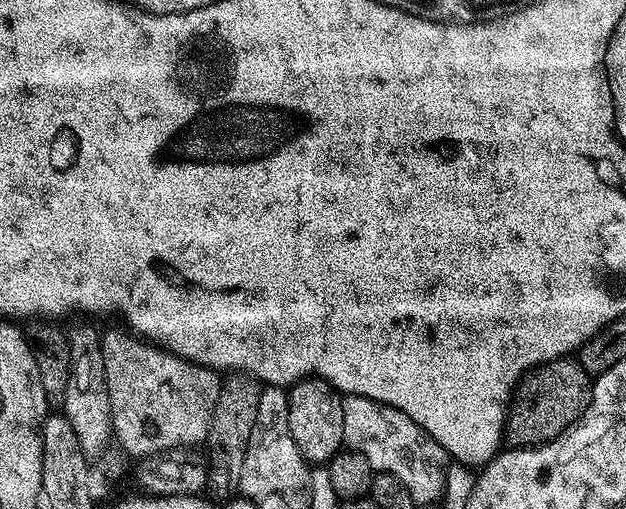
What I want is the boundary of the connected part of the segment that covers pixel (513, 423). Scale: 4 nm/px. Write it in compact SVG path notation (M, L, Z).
M572 356L556 357L530 369L515 386L505 419L504 440L513 447L536 447L560 437L589 405L591 374Z

